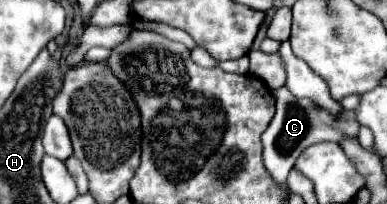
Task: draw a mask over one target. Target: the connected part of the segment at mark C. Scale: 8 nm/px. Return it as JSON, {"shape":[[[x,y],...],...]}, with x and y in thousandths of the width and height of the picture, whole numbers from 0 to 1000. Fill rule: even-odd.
{"shape":[[[736,422],[711,441],[705,471],[711,471],[711,500],[716,500],[716,549],[711,549],[695,627],[680,647],[674,686],[680,686],[685,824],[721,912],[736,912],[742,853],[757,824],[762,784],[804,706],[824,706],[824,696],[881,706],[891,676],[922,676],[922,657],[928,657],[933,608],[917,588],[917,539],[886,539],[881,569],[866,578],[855,549],[824,529],[809,490],[762,480]]]}

